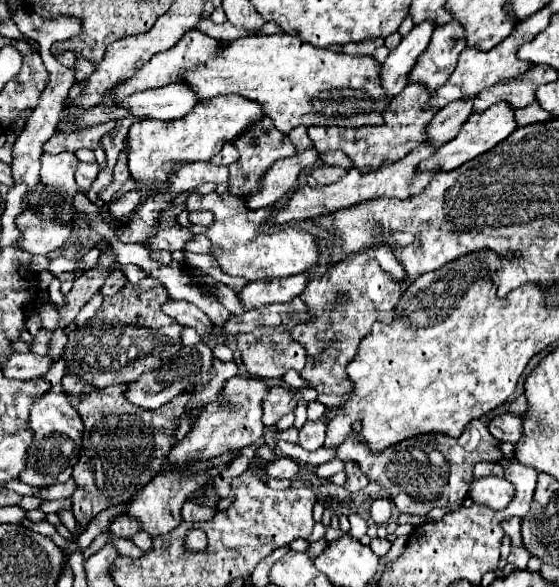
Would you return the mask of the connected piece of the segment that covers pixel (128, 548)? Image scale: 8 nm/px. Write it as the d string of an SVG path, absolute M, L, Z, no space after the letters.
M113 535L109 541L115 543L115 547L119 549L119 555L123 555L123 557L131 557L131 559L143 557L143 551L141 551L137 545L133 545L131 541L127 541L127 539L121 539L121 537Z

